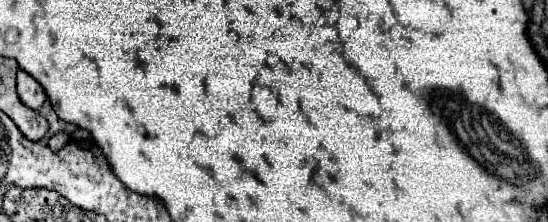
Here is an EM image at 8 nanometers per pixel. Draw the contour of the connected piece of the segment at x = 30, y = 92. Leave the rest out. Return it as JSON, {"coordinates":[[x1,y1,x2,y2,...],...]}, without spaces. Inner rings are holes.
{"coordinates":[[21,69,17,71,17,95,33,111,39,111,41,105,45,103,45,99,47,99,43,87,31,75,27,75]]}

